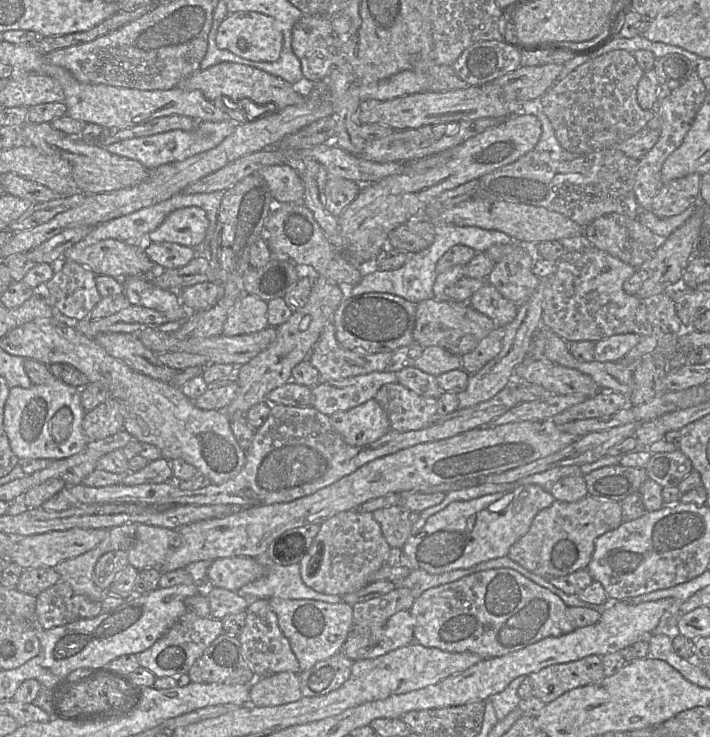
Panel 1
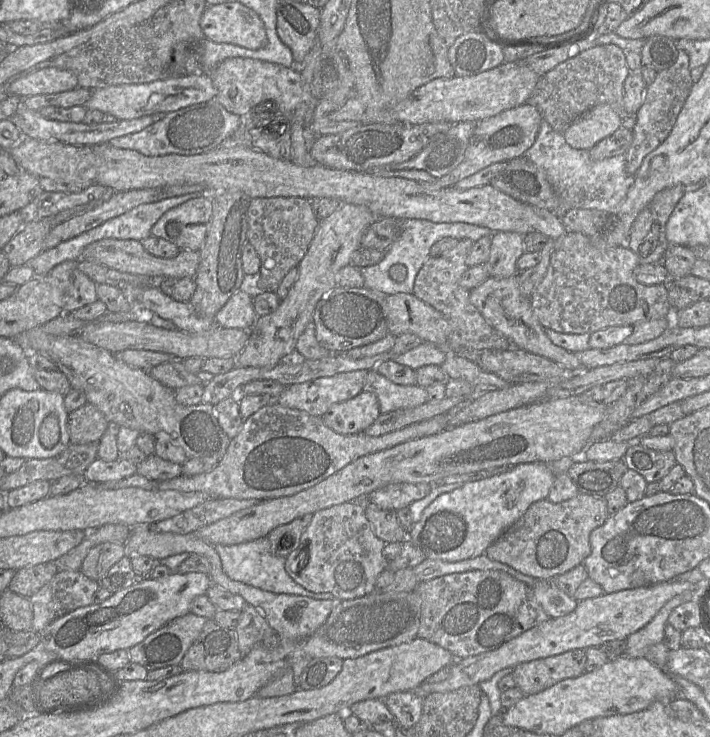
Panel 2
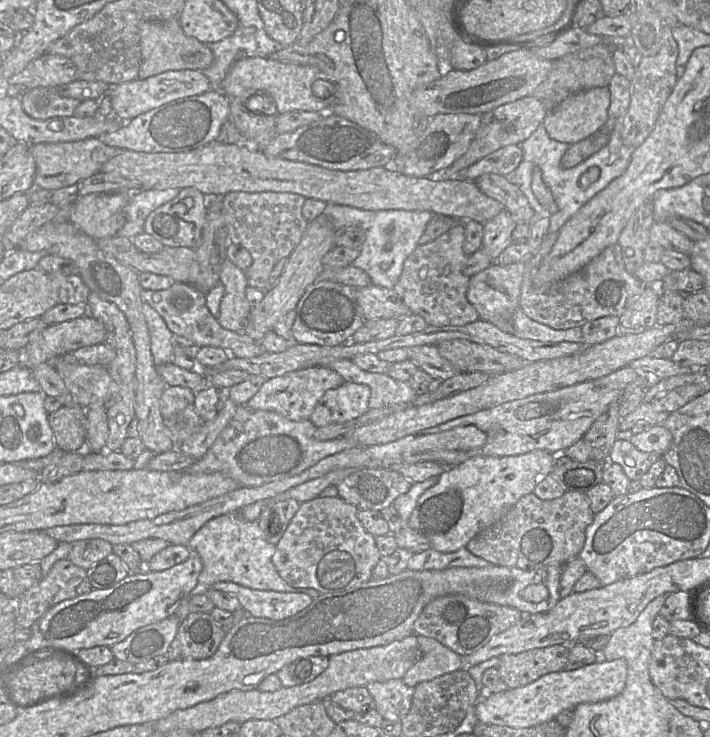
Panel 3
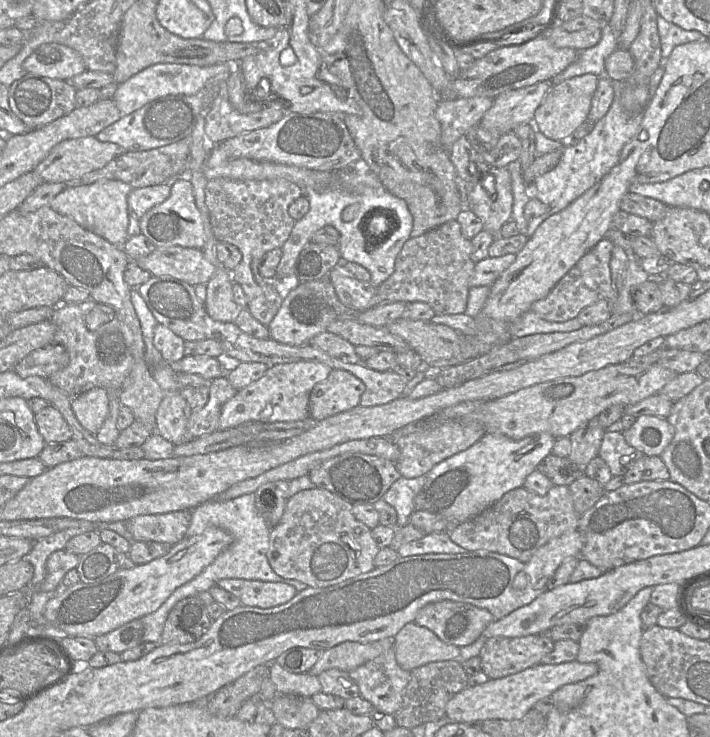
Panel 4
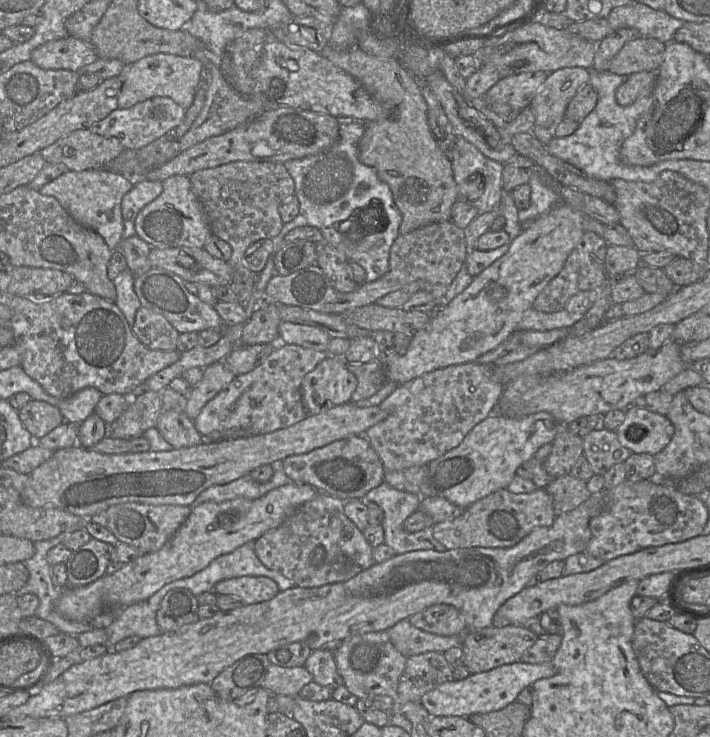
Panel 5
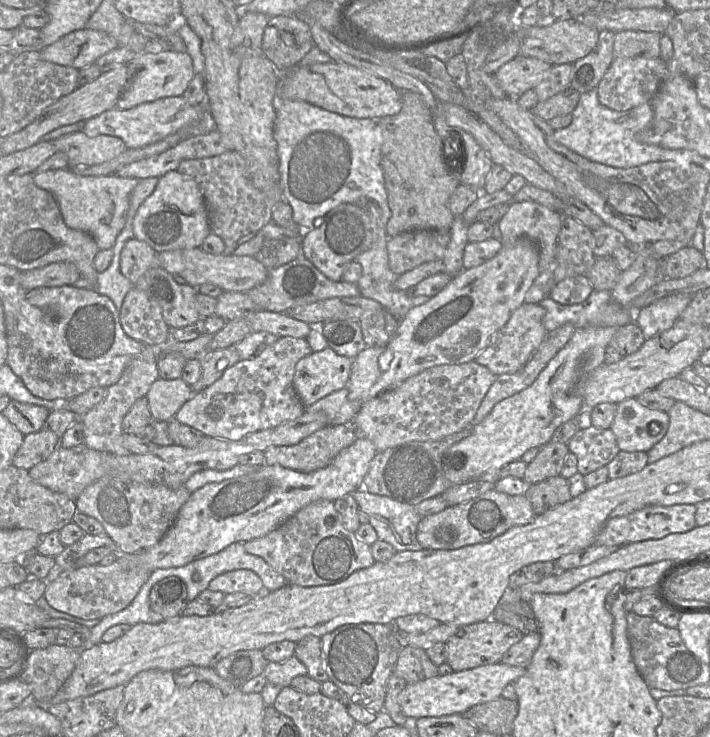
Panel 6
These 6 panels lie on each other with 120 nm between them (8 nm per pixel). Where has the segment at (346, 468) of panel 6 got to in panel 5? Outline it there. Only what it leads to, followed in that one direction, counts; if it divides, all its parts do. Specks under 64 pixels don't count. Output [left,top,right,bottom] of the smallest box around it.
[56,483,319,621]

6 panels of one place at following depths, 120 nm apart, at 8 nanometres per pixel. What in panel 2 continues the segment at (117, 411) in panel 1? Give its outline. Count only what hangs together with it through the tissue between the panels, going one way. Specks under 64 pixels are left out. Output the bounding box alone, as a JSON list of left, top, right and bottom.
[68,403,109,444]

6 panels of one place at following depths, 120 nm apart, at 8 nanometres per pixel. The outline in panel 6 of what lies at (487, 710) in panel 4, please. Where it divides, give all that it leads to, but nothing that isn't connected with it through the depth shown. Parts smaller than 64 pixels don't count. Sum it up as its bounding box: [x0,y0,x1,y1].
[398,663,526,719]

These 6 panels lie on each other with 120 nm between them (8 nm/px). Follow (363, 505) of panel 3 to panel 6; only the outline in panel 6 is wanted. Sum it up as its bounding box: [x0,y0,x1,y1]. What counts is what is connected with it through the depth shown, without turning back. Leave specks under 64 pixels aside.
[264,424,358,473]

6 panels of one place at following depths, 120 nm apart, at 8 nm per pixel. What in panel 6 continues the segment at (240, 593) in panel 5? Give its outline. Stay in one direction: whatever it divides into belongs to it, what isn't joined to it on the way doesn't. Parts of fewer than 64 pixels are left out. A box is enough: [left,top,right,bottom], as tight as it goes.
[209,569,270,597]

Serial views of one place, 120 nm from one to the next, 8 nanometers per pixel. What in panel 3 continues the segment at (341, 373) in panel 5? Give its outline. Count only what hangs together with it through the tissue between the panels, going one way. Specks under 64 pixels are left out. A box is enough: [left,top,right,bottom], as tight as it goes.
[310,381,370,427]

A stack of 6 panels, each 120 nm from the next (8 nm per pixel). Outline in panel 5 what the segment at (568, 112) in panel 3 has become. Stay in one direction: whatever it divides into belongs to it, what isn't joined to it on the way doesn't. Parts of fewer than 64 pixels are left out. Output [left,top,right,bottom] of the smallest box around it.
[531,67,590,128]

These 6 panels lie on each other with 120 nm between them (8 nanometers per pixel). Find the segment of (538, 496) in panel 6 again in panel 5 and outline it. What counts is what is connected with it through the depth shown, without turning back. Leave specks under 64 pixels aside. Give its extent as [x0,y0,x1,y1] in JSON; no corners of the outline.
[545,474,592,515]

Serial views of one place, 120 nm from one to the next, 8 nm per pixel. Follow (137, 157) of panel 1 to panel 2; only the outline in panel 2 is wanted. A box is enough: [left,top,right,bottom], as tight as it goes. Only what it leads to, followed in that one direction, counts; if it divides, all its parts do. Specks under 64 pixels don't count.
[107,99,241,157]

